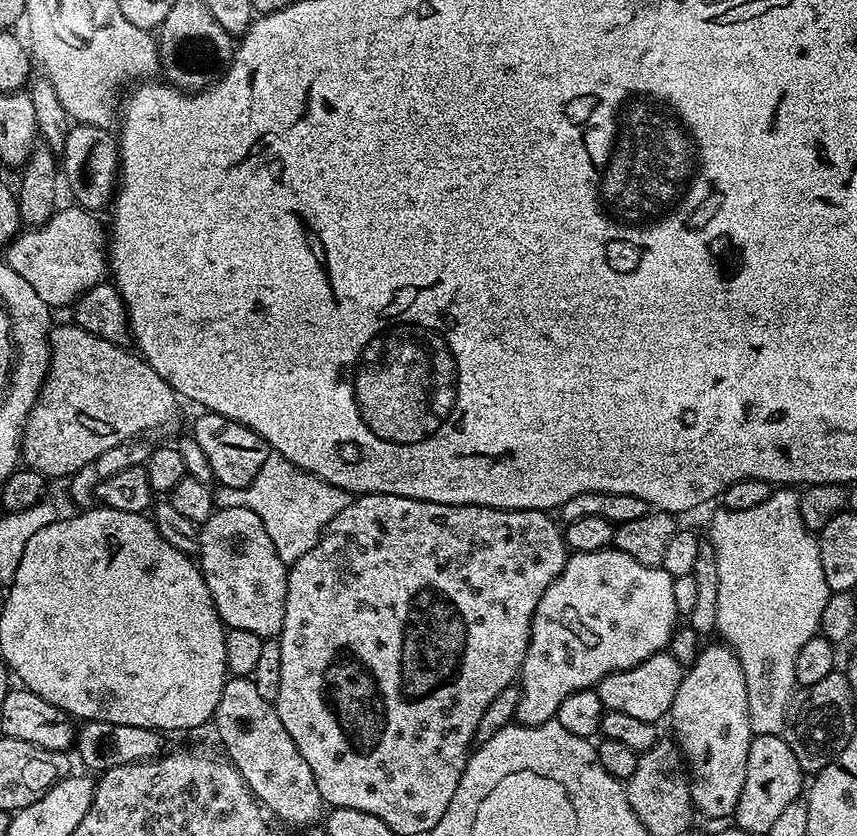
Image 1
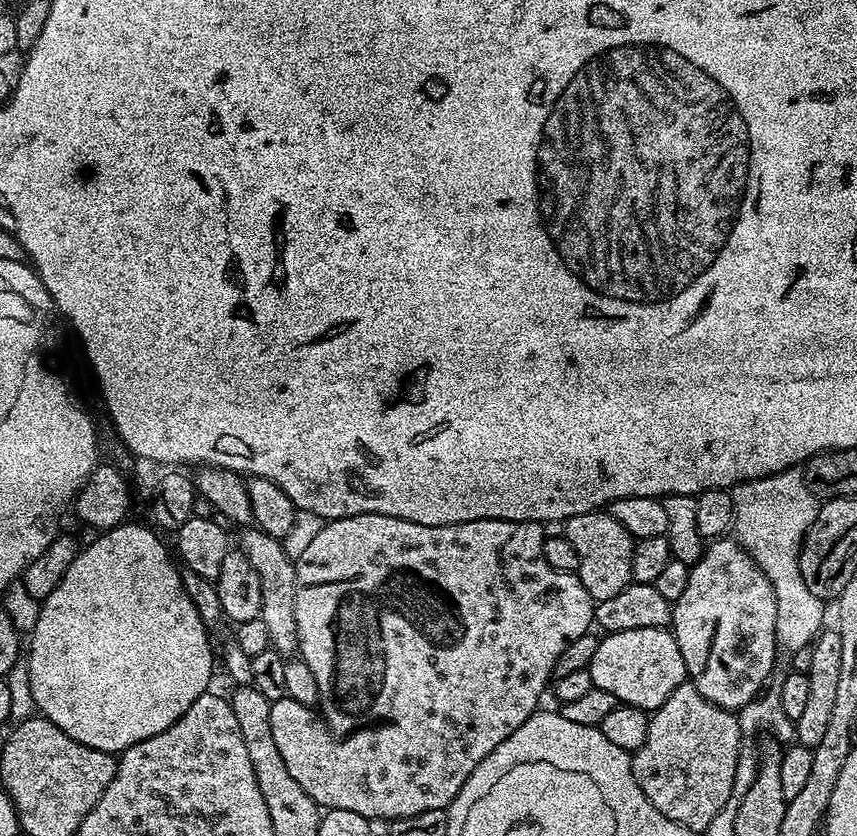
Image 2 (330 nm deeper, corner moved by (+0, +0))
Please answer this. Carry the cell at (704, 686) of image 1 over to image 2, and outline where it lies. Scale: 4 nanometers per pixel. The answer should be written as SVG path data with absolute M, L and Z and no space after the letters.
M717 538L711 541L704 549L703 558L701 558L697 564L689 567L686 591L682 594L682 598L675 600L672 605L672 623L670 625L670 631L678 642L678 650L682 650L682 662L686 662L686 670L688 671L687 679L698 690L698 694L702 694L710 702L717 704L718 707L727 708L729 710L741 710L740 708L744 707L744 709L747 709L749 705L761 695L762 689L769 683L769 681L767 682L768 675L771 674L772 667L776 664L776 652L778 653L774 590L770 586L766 574L762 574L762 570L757 568L755 562L753 562L748 556L748 553L736 543L735 539Z

